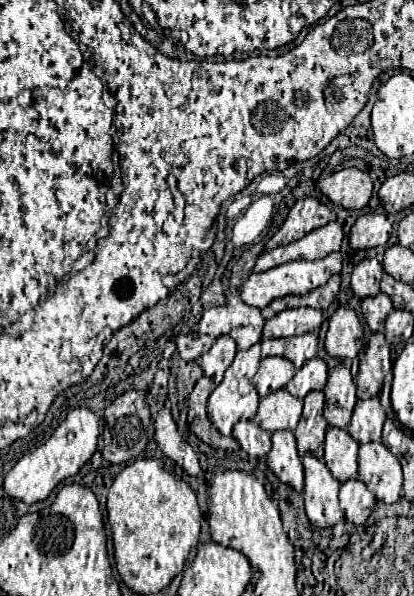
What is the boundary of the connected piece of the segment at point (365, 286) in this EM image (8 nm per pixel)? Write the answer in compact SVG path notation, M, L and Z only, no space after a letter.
M365 257L351 273L351 289L359 299L373 297L379 293L383 277L383 265L375 257Z

